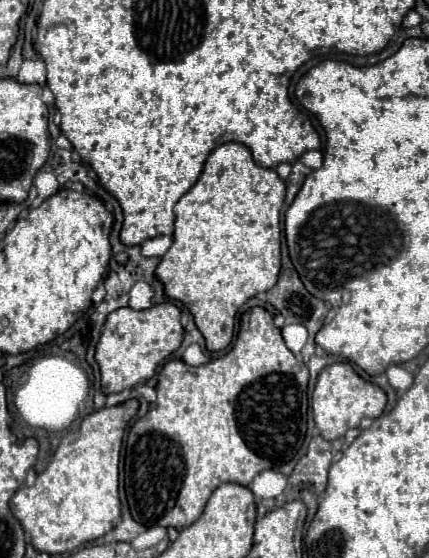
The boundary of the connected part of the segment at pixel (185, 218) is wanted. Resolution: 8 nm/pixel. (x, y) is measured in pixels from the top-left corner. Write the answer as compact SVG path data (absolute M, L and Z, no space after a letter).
M224 143L224 145L218 145L210 157L206 159L204 163L204 171L200 175L200 179L196 181L196 185L176 203L174 207L174 213L176 213L176 223L174 223L174 243L172 247L168 249L168 253L162 257L158 269L156 269L156 275L158 279L164 283L164 291L168 297L172 299L178 299L182 301L190 313L194 315L194 321L196 321L196 327L200 329L200 333L204 335L206 339L206 347L208 351L222 351L226 349L230 343L232 343L232 337L234 337L234 317L236 317L236 311L240 309L242 303L246 303L250 297L258 295L260 291L268 291L270 287L274 287L274 283L278 281L280 275L280 209L284 205L284 195L286 195L286 183L278 177L278 173L274 169L264 169L264 167L258 167L254 161L252 161L252 155L250 155L250 149L244 147L242 143Z

